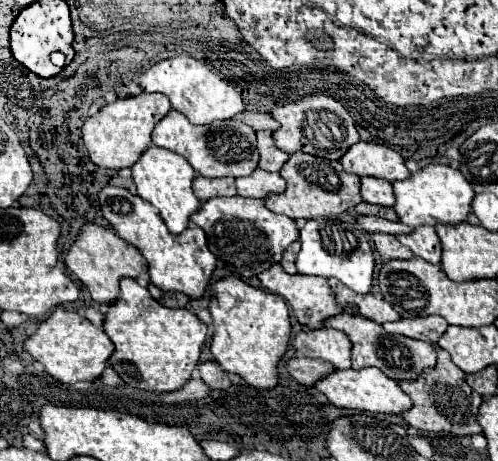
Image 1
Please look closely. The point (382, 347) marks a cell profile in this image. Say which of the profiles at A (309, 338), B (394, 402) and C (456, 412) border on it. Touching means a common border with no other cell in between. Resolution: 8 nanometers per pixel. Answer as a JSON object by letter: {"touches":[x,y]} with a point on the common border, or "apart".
{"A":{"touches":[345,335]},"B":{"touches":[375,367]},"C":{"touches":[425,368]}}

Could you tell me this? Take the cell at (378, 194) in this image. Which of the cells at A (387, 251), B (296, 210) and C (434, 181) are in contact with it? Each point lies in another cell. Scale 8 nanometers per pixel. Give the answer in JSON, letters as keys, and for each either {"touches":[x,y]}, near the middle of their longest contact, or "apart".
{"A":"apart","B":{"touches":[360,189]},"C":{"touches":[393,194]}}

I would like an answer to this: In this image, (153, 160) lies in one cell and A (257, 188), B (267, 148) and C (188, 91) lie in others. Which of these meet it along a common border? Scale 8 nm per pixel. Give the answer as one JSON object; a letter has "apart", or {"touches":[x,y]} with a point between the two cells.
{"A":"apart","B":"apart","C":"apart"}

